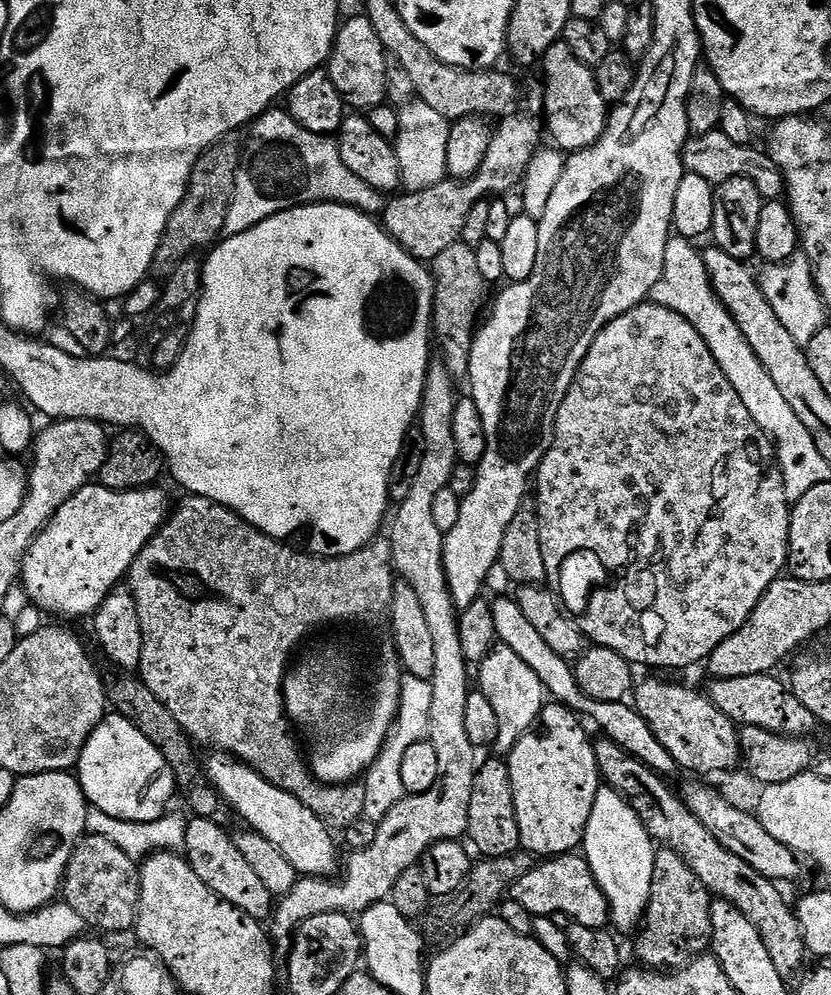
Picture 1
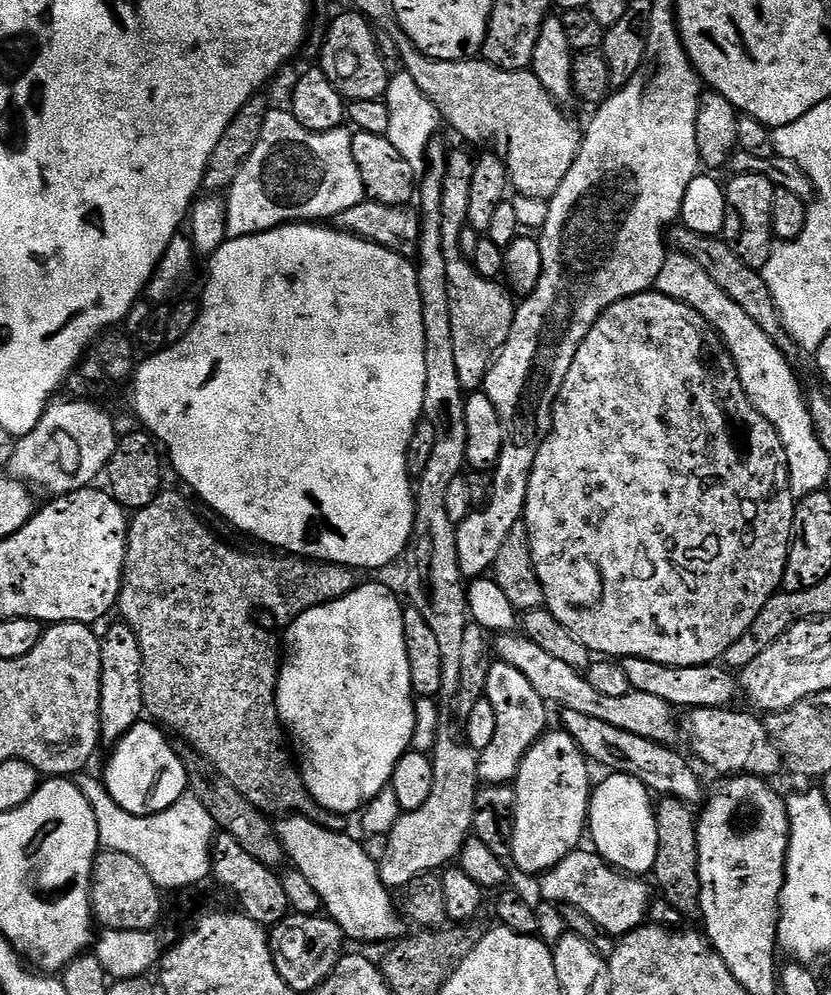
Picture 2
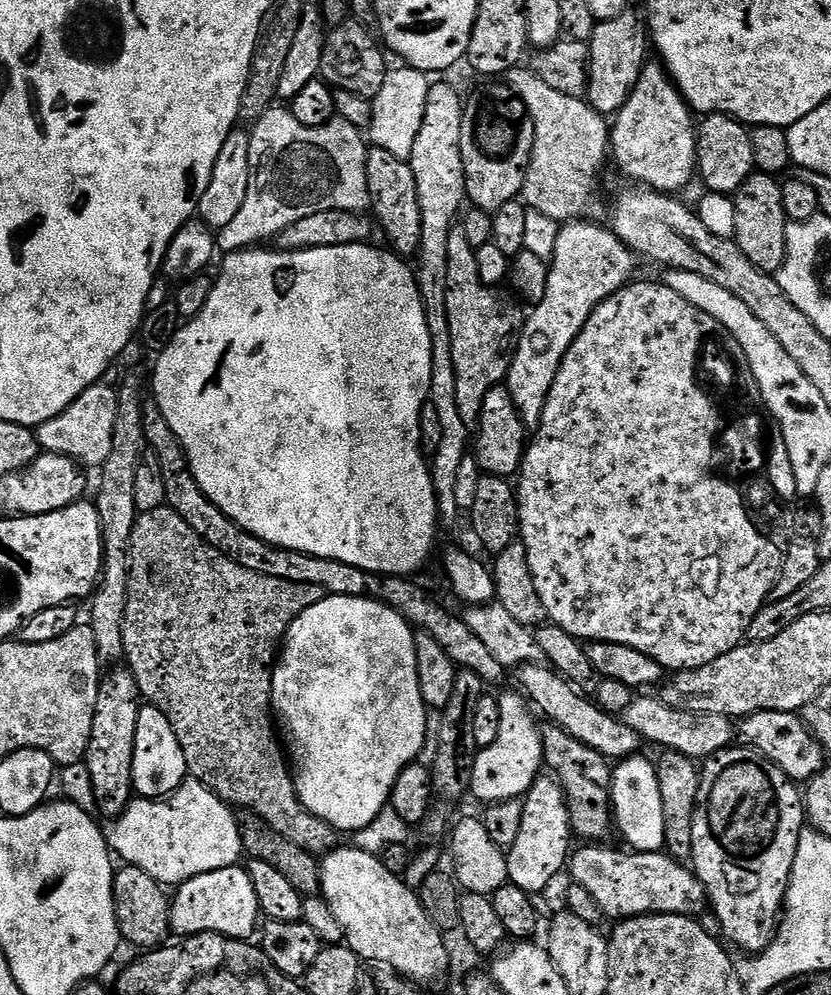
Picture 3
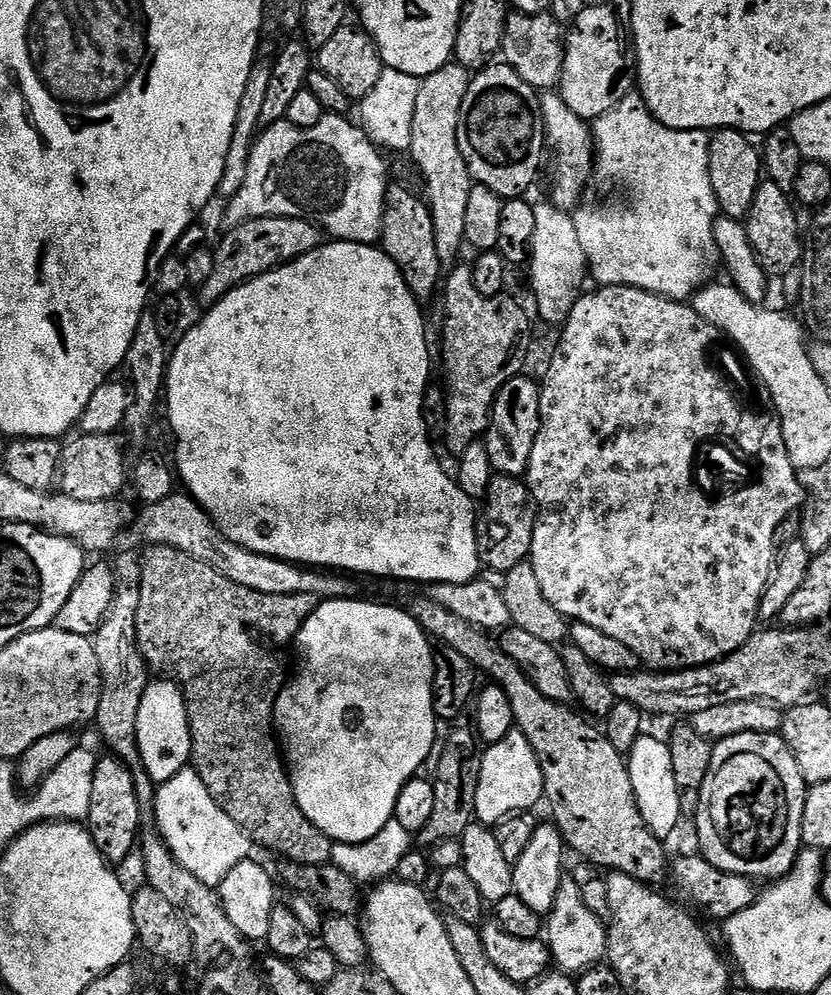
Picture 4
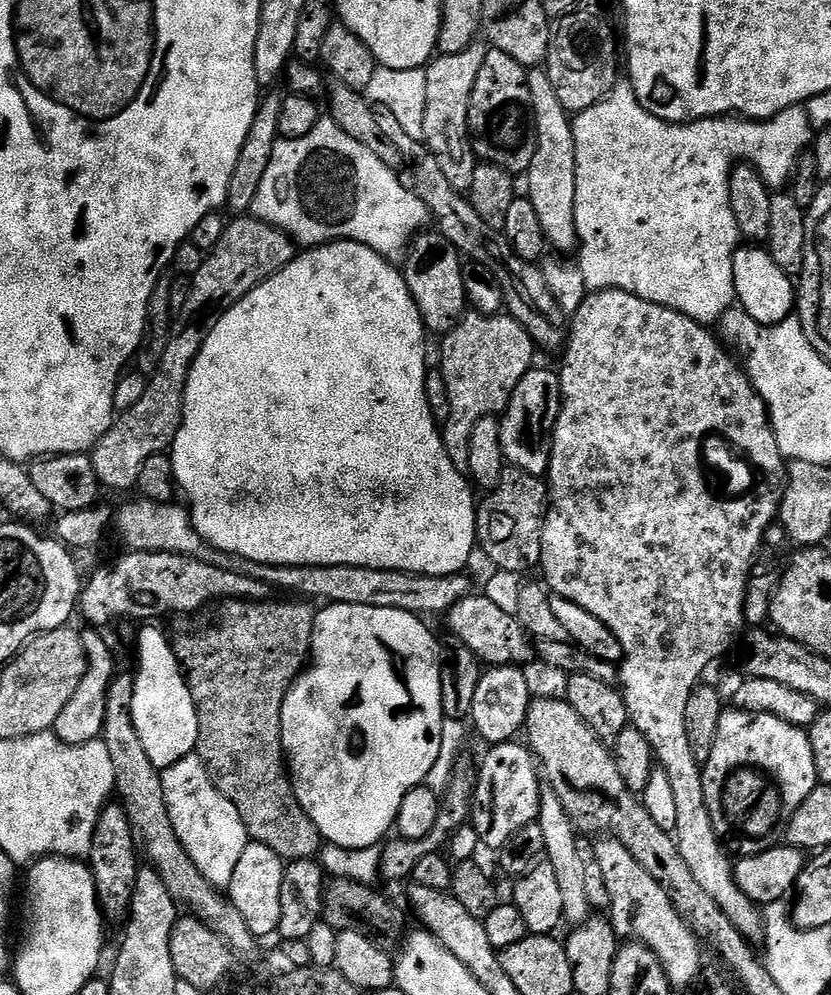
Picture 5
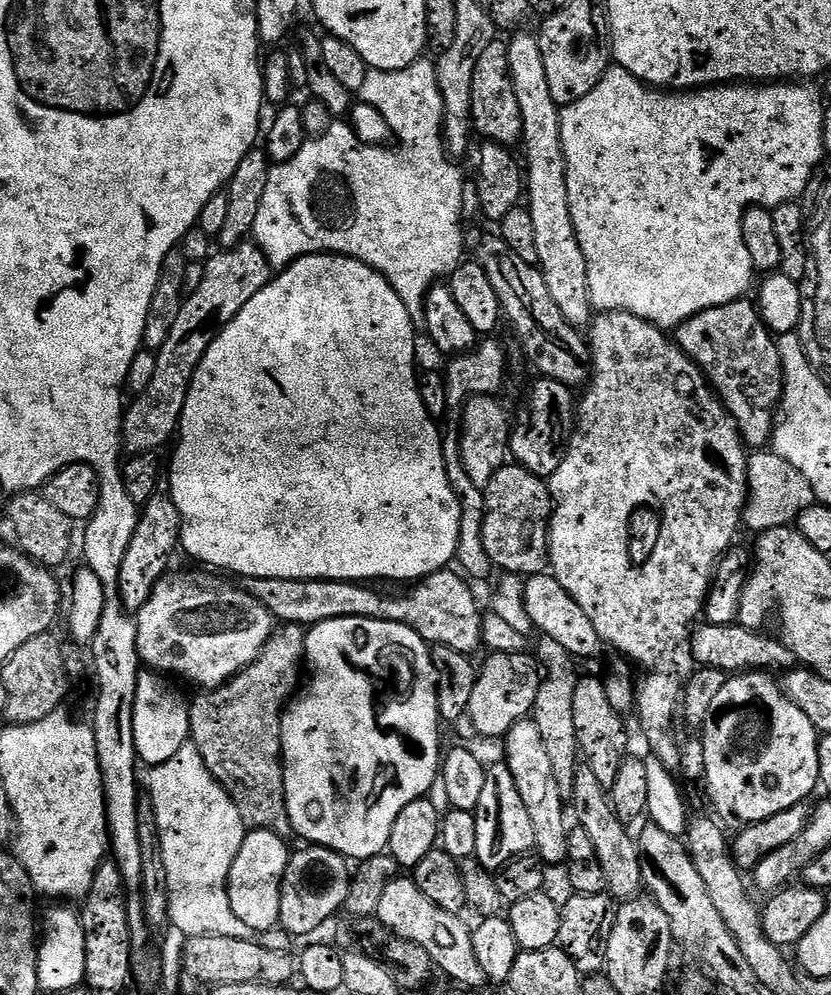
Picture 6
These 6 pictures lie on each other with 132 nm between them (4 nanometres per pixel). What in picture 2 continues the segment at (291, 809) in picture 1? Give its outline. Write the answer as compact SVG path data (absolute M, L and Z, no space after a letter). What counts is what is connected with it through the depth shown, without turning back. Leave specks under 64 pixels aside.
M295 814L277 819L274 827L283 855L292 859L295 871L306 874L310 886L318 890L323 911L349 941L376 944L379 940L395 941L401 935L402 916L397 905L396 908L392 905L393 893L382 882L379 867L366 854L359 839L351 840L351 835L343 832L328 832L305 816Z

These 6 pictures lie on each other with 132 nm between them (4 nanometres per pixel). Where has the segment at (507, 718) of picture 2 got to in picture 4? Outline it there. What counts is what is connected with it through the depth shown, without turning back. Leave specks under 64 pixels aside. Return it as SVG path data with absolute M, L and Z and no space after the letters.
M513 730L502 742L487 745L482 752L478 774L478 794L474 794L475 819L481 824L495 826L509 816L531 813L536 803L544 800L542 766L534 746L519 730Z

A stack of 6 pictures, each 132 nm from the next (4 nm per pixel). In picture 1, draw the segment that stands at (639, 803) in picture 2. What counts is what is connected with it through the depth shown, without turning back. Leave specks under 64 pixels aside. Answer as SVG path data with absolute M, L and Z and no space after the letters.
M601 787L594 798L594 810L590 810L582 855L587 860L598 886L606 894L610 924L617 933L635 933L645 919L657 851L652 835L648 833L646 826L642 826L632 807L614 789Z

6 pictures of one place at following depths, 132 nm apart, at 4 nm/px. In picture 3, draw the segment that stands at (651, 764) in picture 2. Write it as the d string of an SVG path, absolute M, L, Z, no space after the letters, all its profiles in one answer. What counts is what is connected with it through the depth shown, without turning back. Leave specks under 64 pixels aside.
M544 662L525 664L519 669L523 695L534 705L535 711L545 721L557 724L563 732L578 738L586 746L598 750L610 762L627 760L641 751L642 741L638 730L630 730L623 718L617 718L611 712L605 712L599 703L593 702L587 695L581 694L555 667Z

